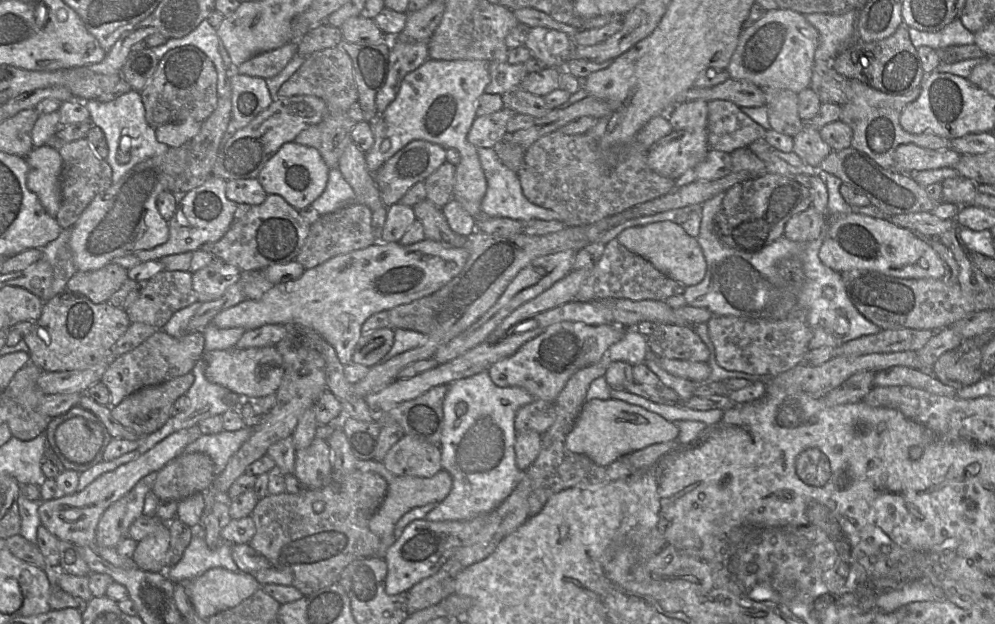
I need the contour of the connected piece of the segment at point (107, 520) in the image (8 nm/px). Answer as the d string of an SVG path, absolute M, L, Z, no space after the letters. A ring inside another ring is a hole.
M126 497L111 504L100 518L96 540L100 546L116 548L122 541L122 522L127 510Z

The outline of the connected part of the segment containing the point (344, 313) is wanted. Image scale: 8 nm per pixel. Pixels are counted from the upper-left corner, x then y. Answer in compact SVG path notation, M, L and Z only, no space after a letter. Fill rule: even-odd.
M426 238L411 245L379 241L367 248L335 256L307 269L298 279L274 285L260 299L246 299L221 311L214 316L211 323L222 329L241 327L253 330L267 324L310 328L335 349L342 364L349 365L362 335L362 325L371 315L432 295L461 272L468 256L469 253L464 248L452 247Z

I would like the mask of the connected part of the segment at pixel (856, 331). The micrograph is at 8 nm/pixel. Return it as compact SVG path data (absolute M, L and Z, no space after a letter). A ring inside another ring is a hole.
M719 193L702 204L701 224L697 241L703 251L707 268L703 280L692 286L685 287L683 296L686 304L691 307L706 308L713 315L736 316L752 319L764 319L776 321L785 318L793 309L803 309L807 316L807 322L813 330L813 336L809 342L809 350L823 346L838 347L850 340L862 336L877 334L882 331L877 325L866 319L852 304L849 299L840 273L825 266L819 258L819 250L825 239L826 229L820 236L812 241L797 242L784 236L756 253L745 253L725 246L717 237L714 230L714 217L720 207L724 193ZM783 258L797 259L803 267L805 279L801 288L785 288L789 284L778 274L775 263Z

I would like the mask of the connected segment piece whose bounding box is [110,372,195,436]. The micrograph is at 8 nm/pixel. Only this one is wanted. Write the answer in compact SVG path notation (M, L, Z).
M189 372L183 376L158 385L143 388L123 399L118 405L110 406L111 414L120 424L136 433L147 436L160 429L171 416L175 401L185 395L194 382L194 375Z

